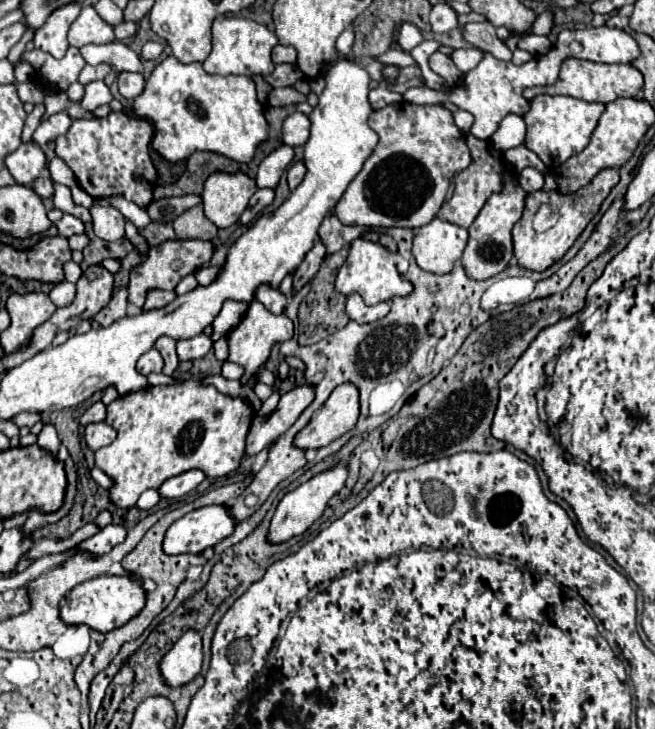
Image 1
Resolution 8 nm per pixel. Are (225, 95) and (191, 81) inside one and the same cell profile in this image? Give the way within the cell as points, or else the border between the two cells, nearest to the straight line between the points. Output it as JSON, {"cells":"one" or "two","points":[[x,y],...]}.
{"cells":"one","points":[[207,96]]}

